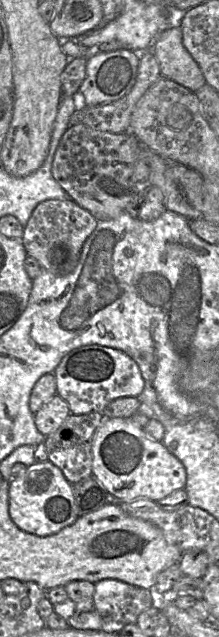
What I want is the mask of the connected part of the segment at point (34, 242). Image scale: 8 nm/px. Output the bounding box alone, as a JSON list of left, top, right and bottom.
[22,199,98,275]

